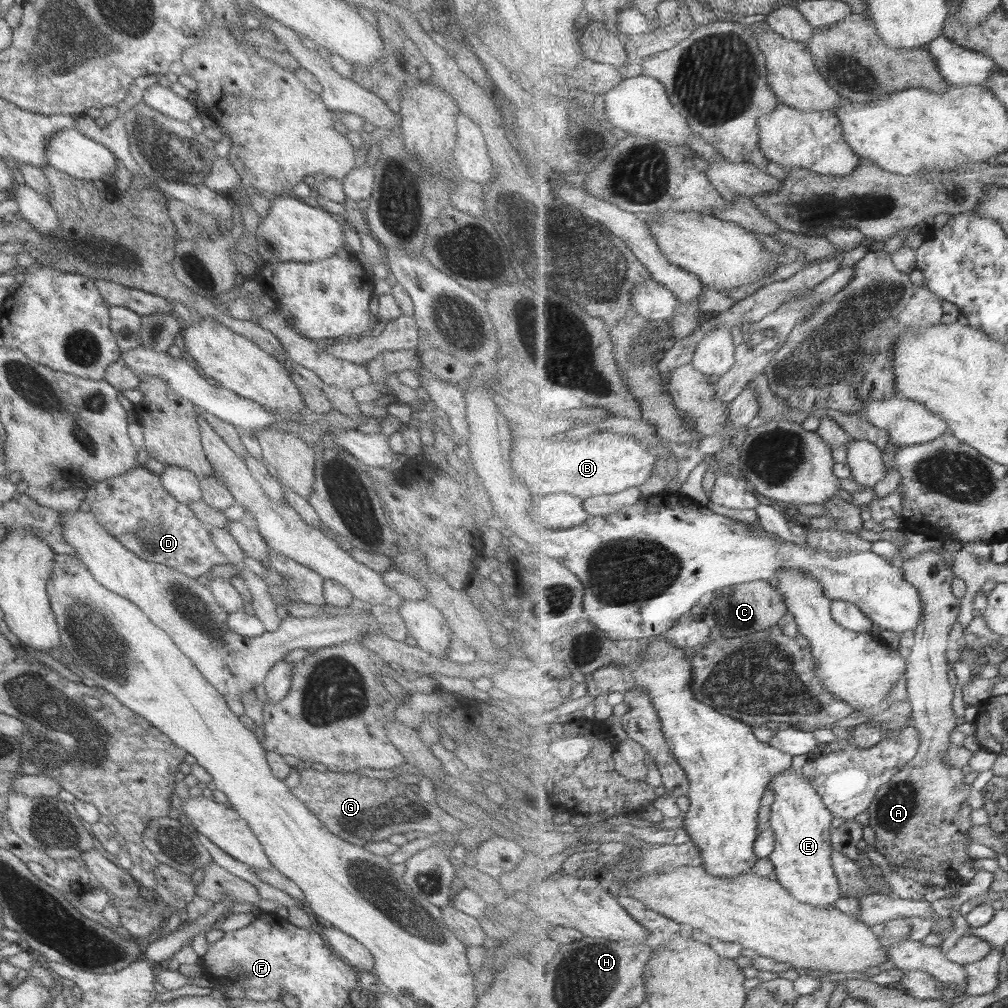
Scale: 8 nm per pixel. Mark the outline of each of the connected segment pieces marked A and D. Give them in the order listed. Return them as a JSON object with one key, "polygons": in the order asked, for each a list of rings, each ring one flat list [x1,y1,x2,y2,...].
{"polygons":[[[925,552,908,558,902,565,904,578,912,582,919,590,923,604,923,617,919,627,913,633,914,645,908,656,906,669,907,695,912,706,912,719,914,728,918,731,920,739,916,758,909,762,891,782,880,786,878,795,868,808,869,826,875,834,874,850,882,854,889,863,905,868,916,868,921,872,943,872,946,878,957,882,960,868,972,863,971,856,967,854,967,846,973,842,969,828,975,826,971,820,973,808,967,803,971,794,971,785,966,783,966,775,961,768,951,768,943,762,943,755,949,750,951,743,951,730,957,728,957,718,953,710,955,688,949,682,949,669,951,663,947,659,947,646,949,646,949,632,957,624,959,618,960,599,952,591,952,581,956,577,955,571,943,561,939,554]],[[134,467,111,480,97,482,84,493,84,501,97,523,121,546,145,562,171,567,194,579,213,566,227,563,211,544,209,528,163,490,157,475,143,467]]]}

